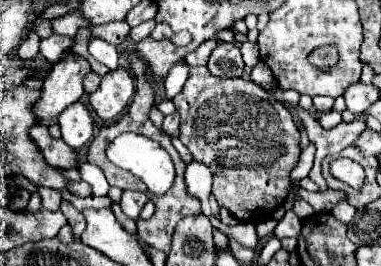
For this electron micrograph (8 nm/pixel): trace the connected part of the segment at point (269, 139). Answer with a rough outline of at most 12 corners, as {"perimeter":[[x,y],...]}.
{"perimeter":[[192,67],[180,141],[220,207],[258,223],[300,157],[290,111]]}

